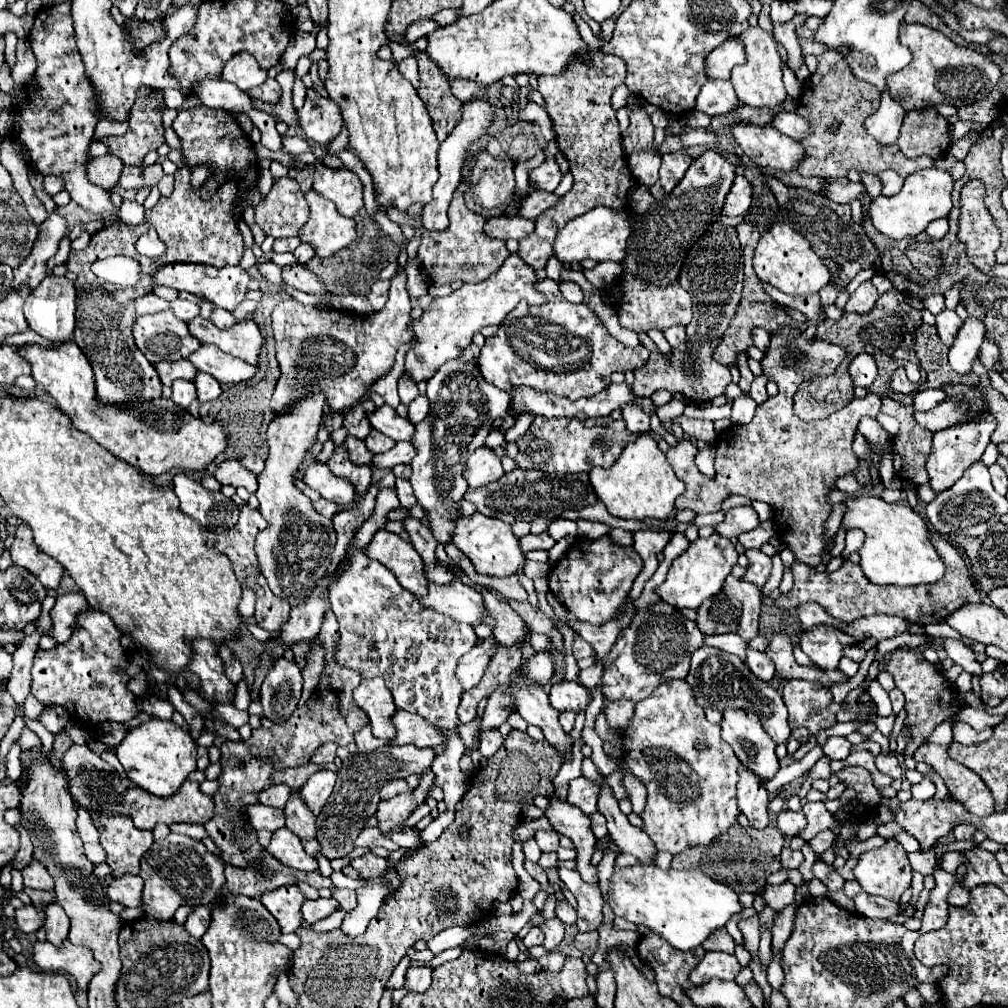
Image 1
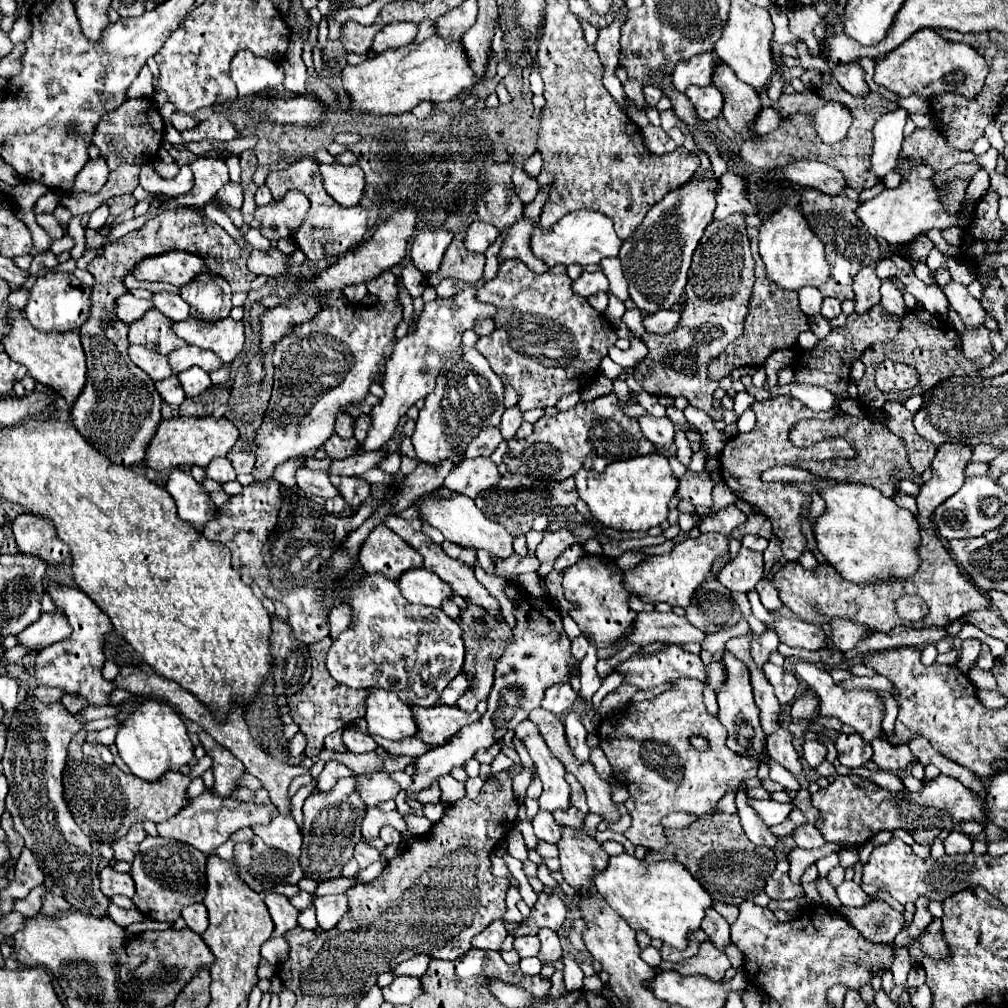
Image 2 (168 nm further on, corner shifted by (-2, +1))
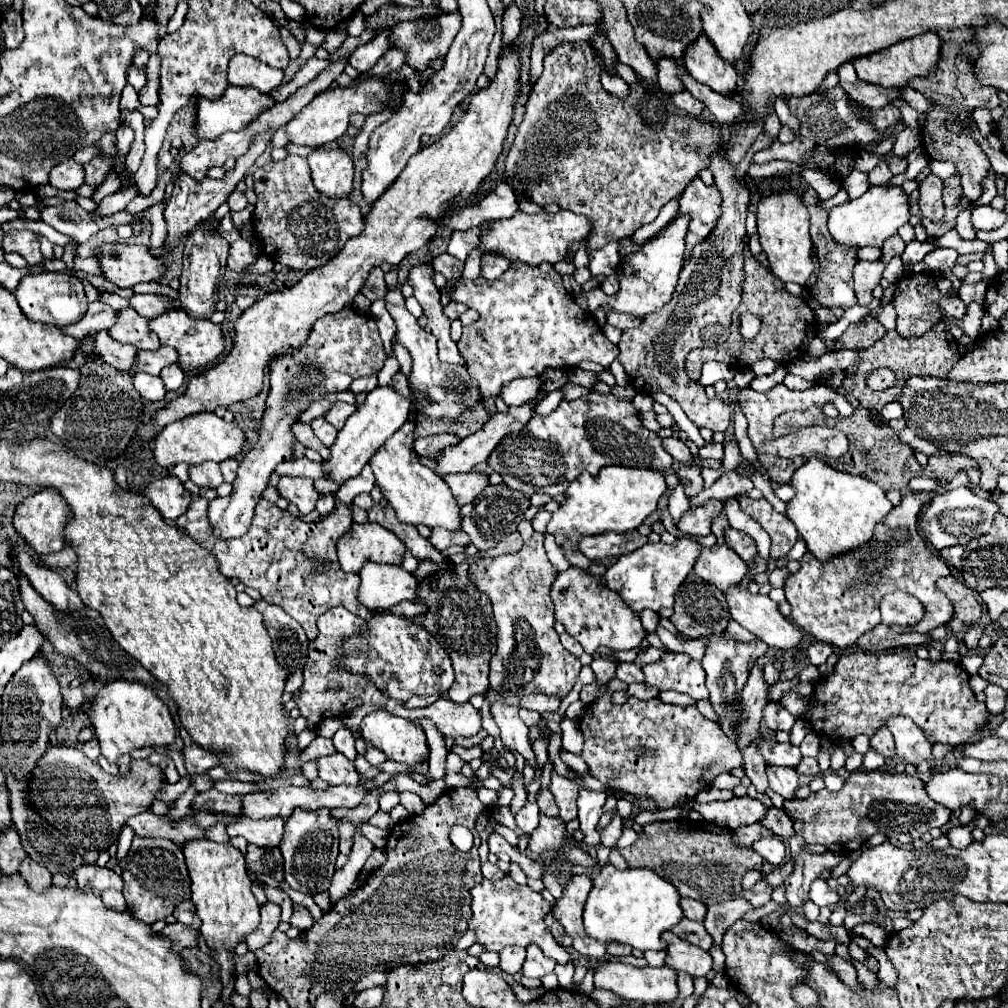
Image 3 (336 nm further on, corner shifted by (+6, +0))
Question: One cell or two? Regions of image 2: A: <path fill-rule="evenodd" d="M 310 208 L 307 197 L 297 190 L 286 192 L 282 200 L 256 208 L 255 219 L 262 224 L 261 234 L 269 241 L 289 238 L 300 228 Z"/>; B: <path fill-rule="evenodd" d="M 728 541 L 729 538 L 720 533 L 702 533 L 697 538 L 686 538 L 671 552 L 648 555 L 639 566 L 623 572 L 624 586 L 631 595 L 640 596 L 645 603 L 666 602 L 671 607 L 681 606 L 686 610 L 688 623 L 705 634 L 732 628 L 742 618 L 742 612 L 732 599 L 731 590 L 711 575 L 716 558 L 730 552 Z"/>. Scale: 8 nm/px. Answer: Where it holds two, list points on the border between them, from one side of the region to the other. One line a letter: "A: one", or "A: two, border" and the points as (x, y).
A: one
B: two, border (711, 576), (693, 592), (691, 602), (685, 609)

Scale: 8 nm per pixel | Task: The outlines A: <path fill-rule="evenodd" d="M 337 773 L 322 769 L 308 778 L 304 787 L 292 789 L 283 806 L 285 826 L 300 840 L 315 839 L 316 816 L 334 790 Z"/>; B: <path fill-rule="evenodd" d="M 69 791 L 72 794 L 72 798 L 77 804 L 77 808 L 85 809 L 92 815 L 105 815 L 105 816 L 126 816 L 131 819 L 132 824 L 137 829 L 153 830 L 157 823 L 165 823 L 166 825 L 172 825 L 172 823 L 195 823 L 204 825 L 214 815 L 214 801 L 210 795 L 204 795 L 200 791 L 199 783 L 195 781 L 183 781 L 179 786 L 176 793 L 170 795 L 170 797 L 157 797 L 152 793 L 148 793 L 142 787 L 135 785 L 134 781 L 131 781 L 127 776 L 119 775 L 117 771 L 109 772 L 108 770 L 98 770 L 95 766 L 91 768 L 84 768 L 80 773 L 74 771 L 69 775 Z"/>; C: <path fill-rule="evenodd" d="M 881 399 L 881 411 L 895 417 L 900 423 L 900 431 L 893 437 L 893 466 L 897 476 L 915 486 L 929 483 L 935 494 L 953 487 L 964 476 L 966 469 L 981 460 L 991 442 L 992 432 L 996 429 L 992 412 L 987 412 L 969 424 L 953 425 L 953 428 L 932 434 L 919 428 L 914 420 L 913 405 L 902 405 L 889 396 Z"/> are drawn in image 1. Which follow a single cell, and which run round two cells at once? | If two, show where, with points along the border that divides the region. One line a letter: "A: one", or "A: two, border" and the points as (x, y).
A: two, border (301, 790), (300, 794), (303, 801), (315, 816)
B: one
C: two, border (933, 434), (931, 448), (925, 461), (925, 470), (929, 482)

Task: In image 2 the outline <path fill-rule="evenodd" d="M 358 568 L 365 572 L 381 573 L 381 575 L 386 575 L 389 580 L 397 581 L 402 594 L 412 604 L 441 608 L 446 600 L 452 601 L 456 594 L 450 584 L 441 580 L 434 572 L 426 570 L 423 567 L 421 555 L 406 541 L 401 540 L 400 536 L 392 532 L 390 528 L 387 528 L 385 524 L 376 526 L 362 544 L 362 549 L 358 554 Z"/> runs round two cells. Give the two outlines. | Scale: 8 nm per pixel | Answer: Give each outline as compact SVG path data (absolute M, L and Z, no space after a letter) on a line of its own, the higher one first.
M385 524L370 532L358 554L360 570L381 573L389 580L398 581L404 572L420 567L423 567L421 555Z
M424 567L404 572L397 583L402 594L409 602L422 606L441 608L446 600L452 601L456 594L450 584L447 584L437 574L429 572Z

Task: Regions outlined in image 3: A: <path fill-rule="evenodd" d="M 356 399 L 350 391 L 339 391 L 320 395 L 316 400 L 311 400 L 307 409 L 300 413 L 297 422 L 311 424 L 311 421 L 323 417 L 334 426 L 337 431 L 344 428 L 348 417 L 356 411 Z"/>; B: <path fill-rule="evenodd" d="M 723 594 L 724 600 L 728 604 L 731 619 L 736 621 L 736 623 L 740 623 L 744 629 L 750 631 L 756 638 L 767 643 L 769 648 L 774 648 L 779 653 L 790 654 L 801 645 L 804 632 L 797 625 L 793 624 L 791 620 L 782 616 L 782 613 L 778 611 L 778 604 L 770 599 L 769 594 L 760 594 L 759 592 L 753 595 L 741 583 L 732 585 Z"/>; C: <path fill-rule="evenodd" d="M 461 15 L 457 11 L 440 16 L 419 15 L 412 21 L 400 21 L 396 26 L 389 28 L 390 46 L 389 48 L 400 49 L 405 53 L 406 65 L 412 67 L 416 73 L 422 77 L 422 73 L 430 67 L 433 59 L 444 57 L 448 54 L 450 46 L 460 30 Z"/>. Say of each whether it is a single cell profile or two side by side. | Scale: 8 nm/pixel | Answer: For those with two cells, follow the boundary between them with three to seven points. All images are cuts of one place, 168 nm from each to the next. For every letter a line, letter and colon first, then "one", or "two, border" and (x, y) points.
A: two, border (355, 404), (336, 401), (323, 415)
B: one
C: one

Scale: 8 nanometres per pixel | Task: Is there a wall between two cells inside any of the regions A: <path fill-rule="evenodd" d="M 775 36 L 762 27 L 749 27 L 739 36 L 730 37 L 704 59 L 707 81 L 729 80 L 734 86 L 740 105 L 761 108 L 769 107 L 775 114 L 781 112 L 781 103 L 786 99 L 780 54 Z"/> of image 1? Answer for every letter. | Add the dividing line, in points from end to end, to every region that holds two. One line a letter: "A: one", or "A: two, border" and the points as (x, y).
A: two, border (739, 36), (738, 41), (742, 45), (745, 60), (731, 69), (729, 79)

